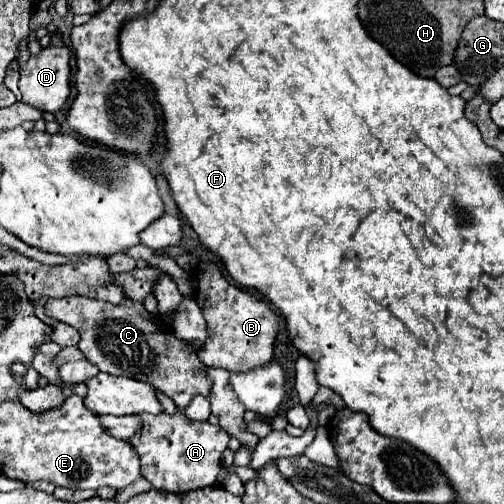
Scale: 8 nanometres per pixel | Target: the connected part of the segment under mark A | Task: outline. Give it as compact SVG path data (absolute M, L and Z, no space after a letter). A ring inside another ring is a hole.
M183 411L177 415L141 415L143 431L139 431L129 443L137 451L141 459L141 473L145 479L153 483L159 491L169 493L187 493L193 489L209 487L217 479L217 471L221 467L221 453L229 445L229 435L219 433L219 425L211 425L209 421L189 421Z

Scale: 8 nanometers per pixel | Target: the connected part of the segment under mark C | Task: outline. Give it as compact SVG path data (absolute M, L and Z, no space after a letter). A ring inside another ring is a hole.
M85 297L49 299L45 313L79 331L79 349L99 367L99 371L141 379L169 395L179 409L185 409L195 395L207 395L211 391L211 381L207 379L199 357L167 327L163 327L161 319L149 315L143 303L125 299L121 305L111 305Z

